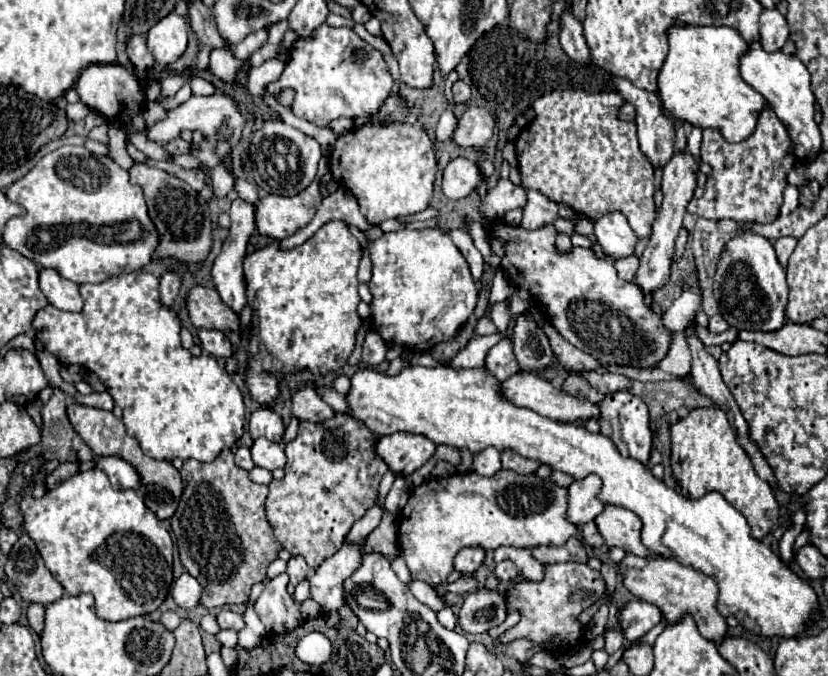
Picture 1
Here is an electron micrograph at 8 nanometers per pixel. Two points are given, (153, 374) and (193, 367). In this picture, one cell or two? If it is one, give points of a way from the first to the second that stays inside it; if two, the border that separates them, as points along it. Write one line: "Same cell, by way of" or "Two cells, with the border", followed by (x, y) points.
Same cell, by way of (173, 380)

